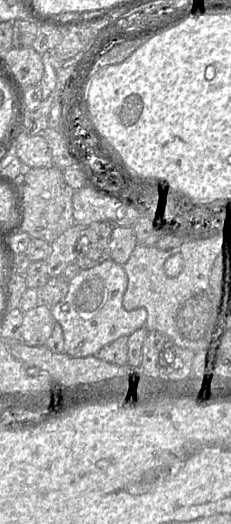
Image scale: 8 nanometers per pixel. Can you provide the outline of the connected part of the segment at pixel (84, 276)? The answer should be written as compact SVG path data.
M107 259L86 270L81 270L70 281L67 294L51 307L51 314L61 326L64 337L64 352L71 357L93 356L102 347L122 336L129 336L145 327L147 310L126 310L123 296L128 279L123 265Z

